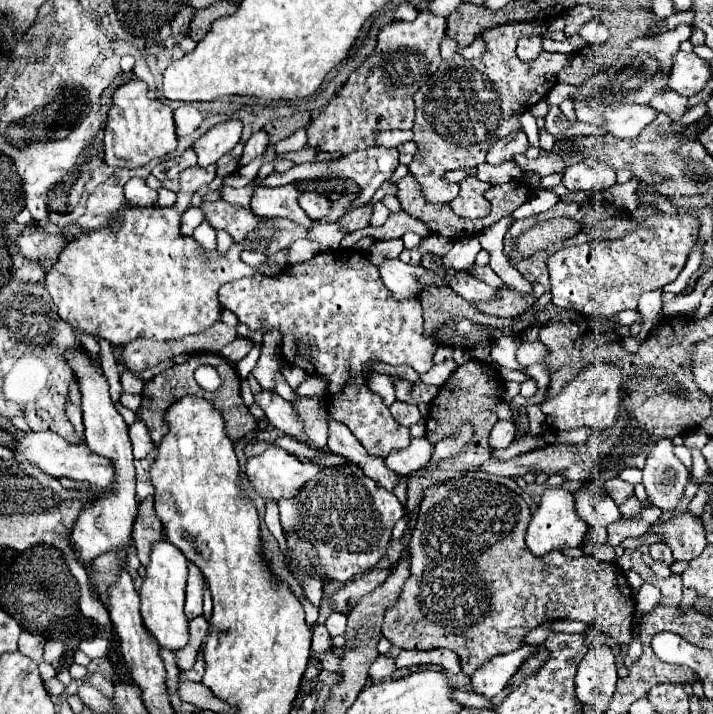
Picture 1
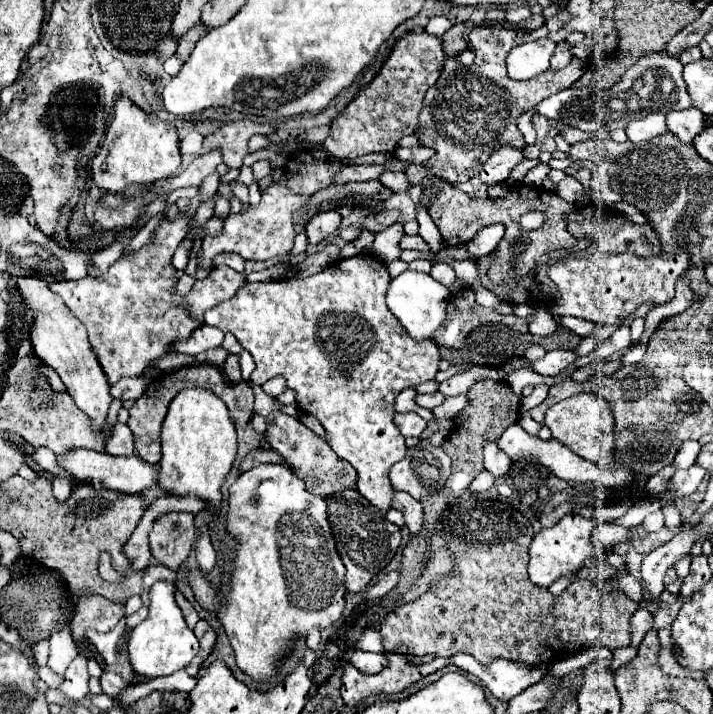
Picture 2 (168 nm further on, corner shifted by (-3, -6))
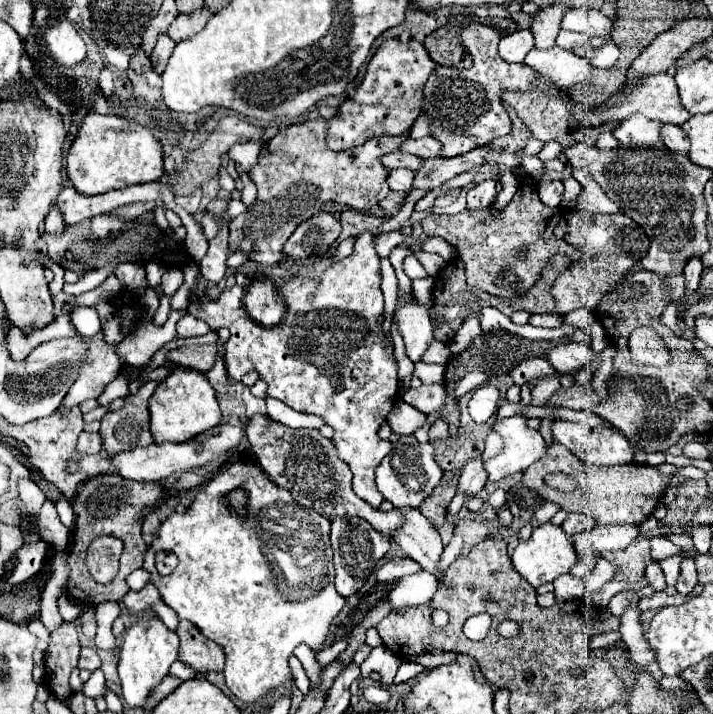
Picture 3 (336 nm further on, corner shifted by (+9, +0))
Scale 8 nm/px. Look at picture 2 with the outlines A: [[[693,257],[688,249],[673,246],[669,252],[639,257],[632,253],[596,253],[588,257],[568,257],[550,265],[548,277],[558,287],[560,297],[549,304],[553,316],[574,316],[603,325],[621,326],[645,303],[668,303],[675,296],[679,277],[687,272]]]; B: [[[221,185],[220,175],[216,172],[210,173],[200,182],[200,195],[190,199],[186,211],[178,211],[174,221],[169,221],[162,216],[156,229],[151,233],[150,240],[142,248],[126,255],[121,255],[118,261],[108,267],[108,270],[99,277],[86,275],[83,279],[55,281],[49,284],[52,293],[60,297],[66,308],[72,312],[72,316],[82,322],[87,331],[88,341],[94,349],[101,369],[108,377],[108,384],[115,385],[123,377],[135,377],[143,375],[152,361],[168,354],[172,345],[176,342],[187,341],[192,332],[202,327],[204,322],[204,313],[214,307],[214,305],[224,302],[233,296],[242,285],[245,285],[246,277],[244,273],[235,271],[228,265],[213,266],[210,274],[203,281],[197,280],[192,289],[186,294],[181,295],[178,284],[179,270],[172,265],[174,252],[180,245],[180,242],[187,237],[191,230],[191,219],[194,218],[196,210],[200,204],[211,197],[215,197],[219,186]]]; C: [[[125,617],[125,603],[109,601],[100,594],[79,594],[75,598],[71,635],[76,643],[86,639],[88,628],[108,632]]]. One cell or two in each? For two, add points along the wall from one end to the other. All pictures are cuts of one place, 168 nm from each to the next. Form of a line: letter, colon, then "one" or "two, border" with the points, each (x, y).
A: one
B: one
C: one

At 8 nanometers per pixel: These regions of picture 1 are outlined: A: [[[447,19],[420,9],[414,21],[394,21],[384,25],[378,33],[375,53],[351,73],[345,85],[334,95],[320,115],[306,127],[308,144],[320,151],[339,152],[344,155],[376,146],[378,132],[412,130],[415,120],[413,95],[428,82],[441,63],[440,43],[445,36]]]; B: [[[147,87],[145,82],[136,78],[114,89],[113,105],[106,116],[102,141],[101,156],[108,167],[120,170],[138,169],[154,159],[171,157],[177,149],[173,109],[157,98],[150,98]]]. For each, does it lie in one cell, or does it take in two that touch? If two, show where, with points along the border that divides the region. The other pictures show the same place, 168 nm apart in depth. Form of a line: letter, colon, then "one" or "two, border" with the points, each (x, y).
A: one
B: one

